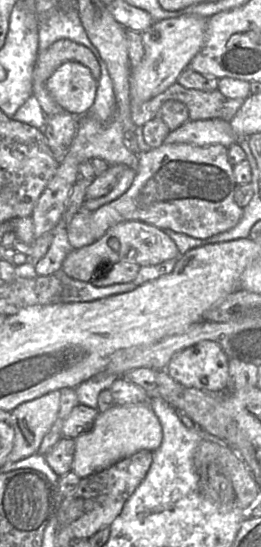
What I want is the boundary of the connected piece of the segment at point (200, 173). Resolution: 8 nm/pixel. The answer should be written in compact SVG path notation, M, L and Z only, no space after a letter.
M163 143L160 147L139 154L136 175L129 189L116 200L91 213L91 228L95 241L112 226L125 221L141 221L163 230L207 239L235 227L243 215L243 208L234 199L237 187L233 166L228 160L228 148L220 145L199 146L190 143Z

